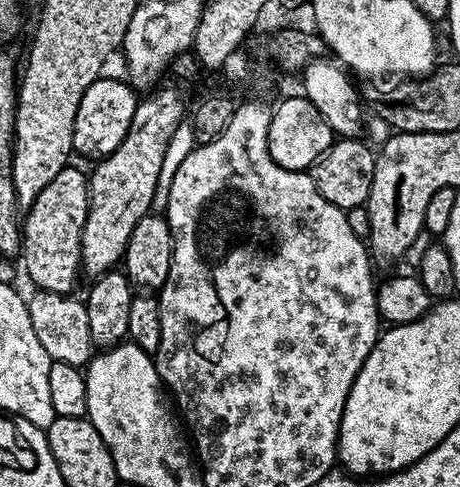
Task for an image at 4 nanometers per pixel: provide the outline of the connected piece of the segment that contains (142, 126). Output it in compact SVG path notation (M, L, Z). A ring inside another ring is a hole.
M171 88L154 90L138 102L130 128L122 143L110 155L102 158L89 180L89 212L81 238L81 265L89 277L112 271L122 262L131 229L139 225L144 215L150 214L163 157L171 144L171 137L186 118L187 107L181 95Z

